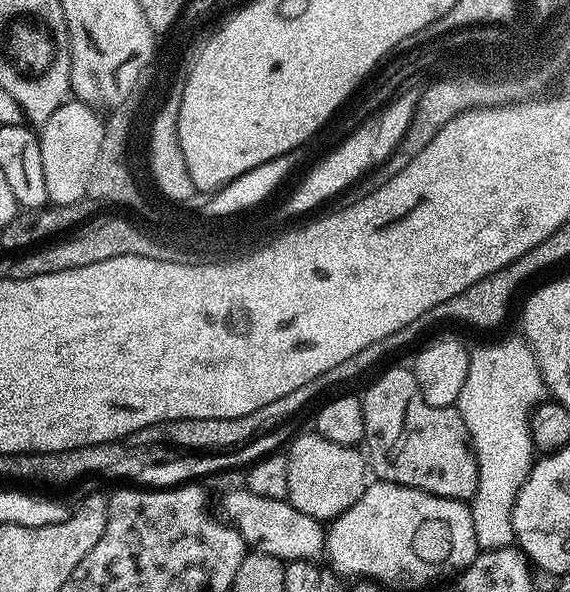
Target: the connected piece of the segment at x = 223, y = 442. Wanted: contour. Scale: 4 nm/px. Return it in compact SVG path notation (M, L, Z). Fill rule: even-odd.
M352 356L352 359L354 362L344 360L344 364L336 364L336 368L324 372L324 376L316 376L318 382L312 380L308 384L304 384L304 388L296 388L296 392L288 392L288 396L280 396L280 400L272 400L272 404L264 404L264 408L256 408L256 412L252 412L248 416L213 418L210 421L172 420L171 422L162 422L159 426L146 427L144 438L147 438L154 446L160 445L161 442L167 442L170 446L183 446L181 449L186 452L219 452L239 447L255 436L274 430L284 422L291 421L297 410L302 410L305 406L309 407L315 401L310 394L313 394L316 399L319 397L314 390L318 391L320 396L325 395L329 386L334 386L337 382L346 382L349 378L365 375L367 372L362 369L362 366L370 370L366 364L366 362L370 362L370 358Z

